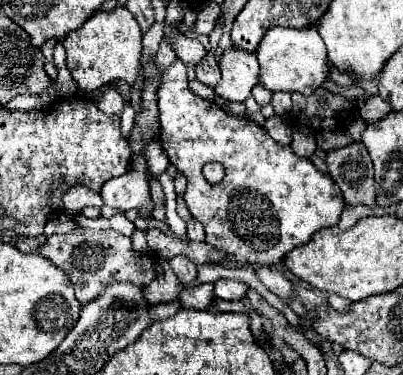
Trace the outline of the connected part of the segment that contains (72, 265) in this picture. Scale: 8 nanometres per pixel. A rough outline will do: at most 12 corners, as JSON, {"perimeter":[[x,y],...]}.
{"perimeter":[[76,227],[38,249],[86,305],[110,283],[146,287],[158,259],[118,231]]}

